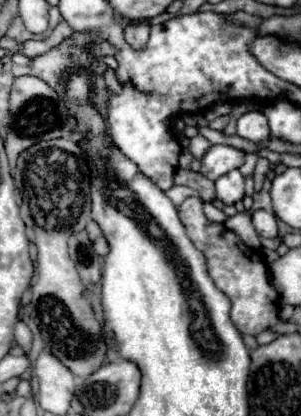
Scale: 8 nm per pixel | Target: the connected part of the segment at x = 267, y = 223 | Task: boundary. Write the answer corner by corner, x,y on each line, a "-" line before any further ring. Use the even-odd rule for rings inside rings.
255,211
255,213
253,213
253,225
255,225
255,231
257,231
261,237
273,239
273,237
279,235
277,219
275,219
275,215
269,213
269,211

